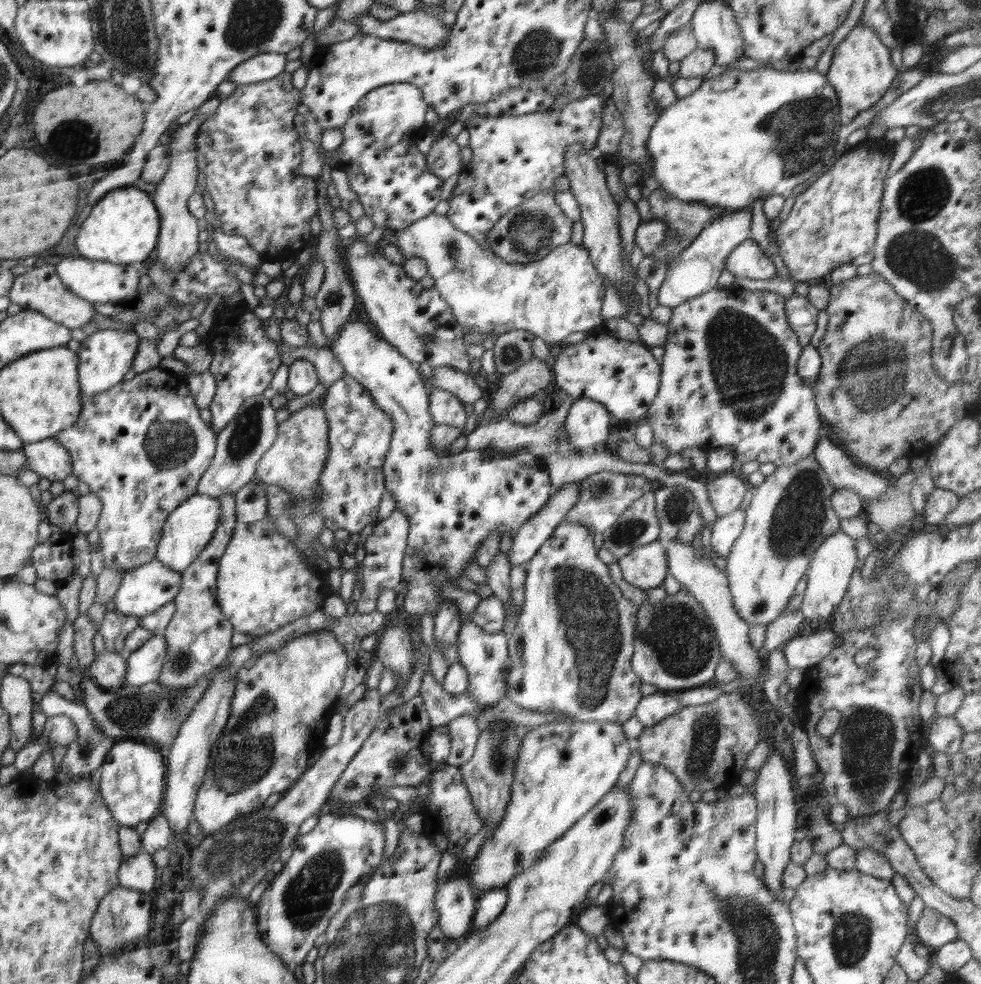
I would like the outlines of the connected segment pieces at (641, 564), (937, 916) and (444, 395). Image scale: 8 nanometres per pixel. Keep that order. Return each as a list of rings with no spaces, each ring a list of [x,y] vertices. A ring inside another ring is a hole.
[[[662,540],[636,548],[618,559],[622,576],[628,584],[649,591],[661,586],[669,575],[666,544]]]
[[[925,907],[916,923],[915,930],[919,943],[933,946],[935,950],[948,942],[959,939],[958,927],[952,919],[933,908]]]
[[[436,388],[429,395],[429,412],[432,420],[437,424],[448,424],[454,428],[466,426],[466,410],[463,402],[456,398],[452,392]]]

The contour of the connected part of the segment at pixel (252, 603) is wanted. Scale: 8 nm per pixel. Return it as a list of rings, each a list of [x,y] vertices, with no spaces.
[[[267,514],[257,522],[235,525],[232,539],[218,563],[216,592],[219,608],[228,617],[234,630],[263,637],[298,618],[320,610],[329,597],[330,585],[323,583],[318,573],[310,572],[310,564],[304,554],[296,548],[296,544],[279,534],[275,517]]]

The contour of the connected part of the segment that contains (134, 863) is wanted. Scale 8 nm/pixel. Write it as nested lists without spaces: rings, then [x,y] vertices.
[[[140,852],[136,856],[124,858],[118,877],[119,886],[153,893],[158,875],[152,855]]]

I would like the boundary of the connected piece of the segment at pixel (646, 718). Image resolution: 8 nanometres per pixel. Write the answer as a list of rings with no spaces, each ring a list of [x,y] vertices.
[[[656,692],[651,695],[642,696],[638,703],[634,716],[643,725],[658,724],[660,720],[676,714],[682,710],[682,704],[677,696],[664,695],[664,692]]]

